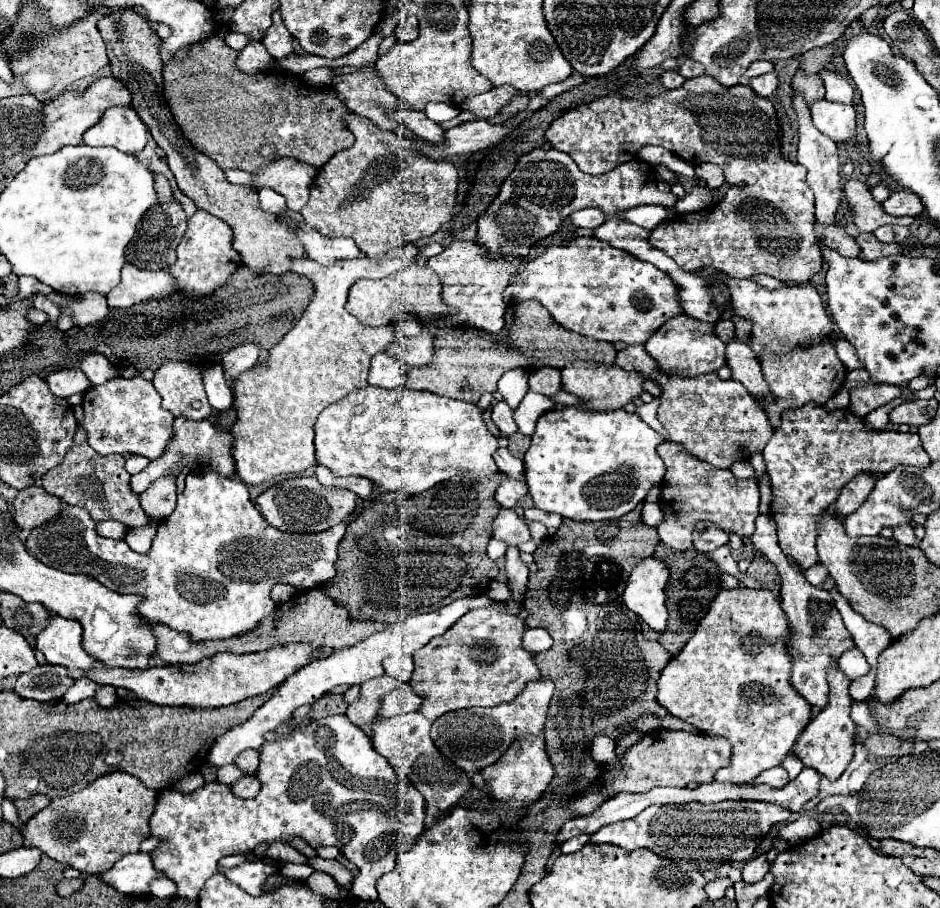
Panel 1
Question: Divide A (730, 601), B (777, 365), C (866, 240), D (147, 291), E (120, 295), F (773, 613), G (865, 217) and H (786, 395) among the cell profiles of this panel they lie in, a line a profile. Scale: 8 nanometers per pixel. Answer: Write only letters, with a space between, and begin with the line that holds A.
A F
B H
C
D E
G

